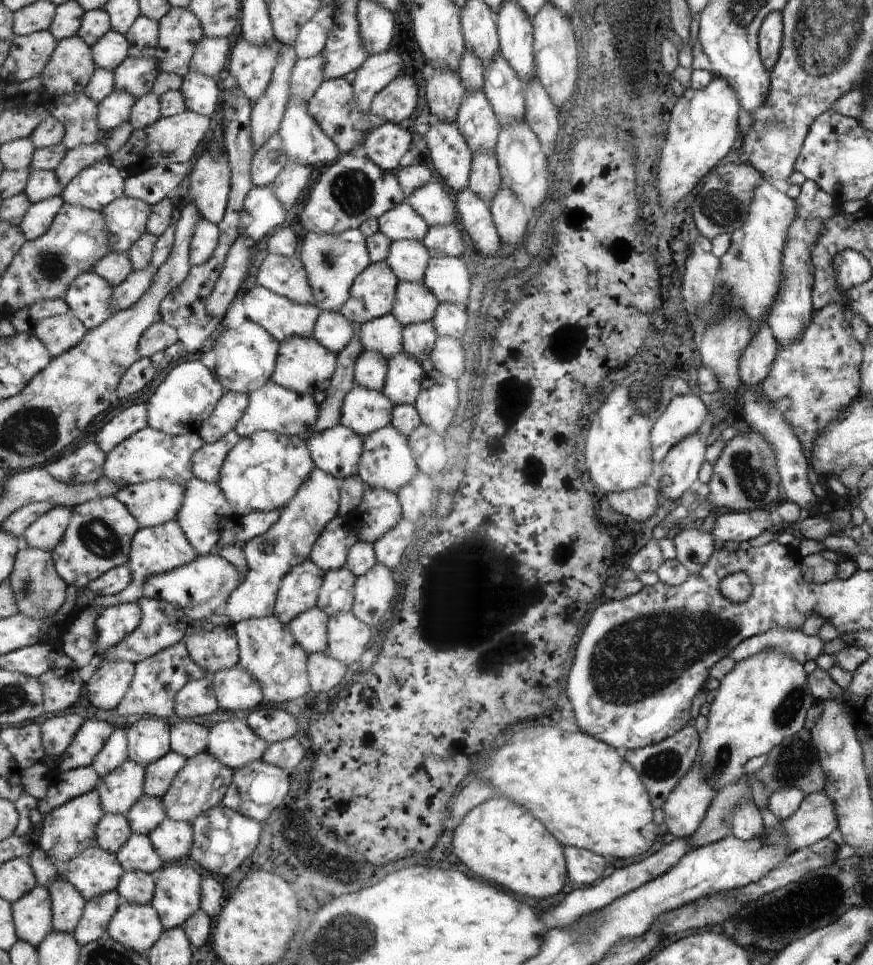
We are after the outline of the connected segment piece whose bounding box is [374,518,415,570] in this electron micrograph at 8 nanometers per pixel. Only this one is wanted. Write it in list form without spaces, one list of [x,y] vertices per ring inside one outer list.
[[[403,518],[383,539],[376,540],[374,546],[378,563],[394,570],[394,566],[402,562],[402,554],[406,552],[406,546],[412,542],[414,530],[414,523]]]

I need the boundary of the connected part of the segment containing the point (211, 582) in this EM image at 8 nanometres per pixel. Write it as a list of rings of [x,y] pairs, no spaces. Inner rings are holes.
[[[213,554],[199,555],[183,568],[150,576],[144,582],[144,597],[166,600],[182,608],[193,622],[205,623],[207,617],[225,613],[232,594],[242,584],[242,572],[231,561]]]

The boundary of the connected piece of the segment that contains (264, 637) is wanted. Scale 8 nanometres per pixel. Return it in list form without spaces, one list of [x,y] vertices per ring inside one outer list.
[[[273,614],[263,618],[242,620],[235,624],[235,628],[239,634],[240,666],[260,682],[260,688],[264,694],[262,703],[288,704],[290,701],[296,702],[300,696],[310,694],[309,653],[296,641],[289,624],[285,624]]]

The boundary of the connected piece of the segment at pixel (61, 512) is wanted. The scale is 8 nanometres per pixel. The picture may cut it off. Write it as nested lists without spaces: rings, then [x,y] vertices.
[[[62,506],[44,514],[26,532],[24,545],[55,552],[56,548],[59,548],[60,544],[63,544],[68,530],[71,528],[74,514],[73,509]]]

